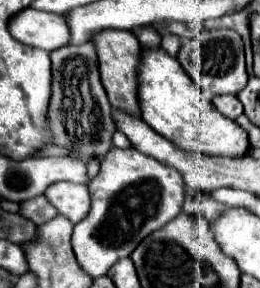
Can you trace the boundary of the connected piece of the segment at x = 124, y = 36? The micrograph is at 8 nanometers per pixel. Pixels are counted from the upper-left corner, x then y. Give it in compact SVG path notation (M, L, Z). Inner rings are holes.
M99 30L99 34L95 34L95 38L89 38L89 40L95 42L95 48L97 48L99 74L111 106L129 114L139 114L137 68L141 60L141 44L137 36L133 32L123 32L123 30Z

